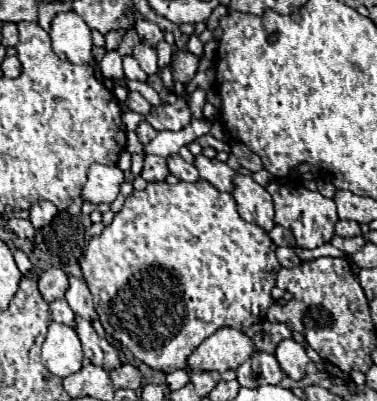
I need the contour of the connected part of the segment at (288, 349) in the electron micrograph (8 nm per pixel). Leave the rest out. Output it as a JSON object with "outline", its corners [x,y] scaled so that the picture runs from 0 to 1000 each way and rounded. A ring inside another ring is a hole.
{"outline":[[[748,848],[732,868],[732,898],[759,938],[775,948],[801,948],[812,938],[812,918],[822,893],[812,888],[806,868],[785,848]]]}

